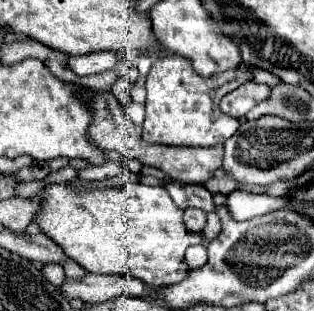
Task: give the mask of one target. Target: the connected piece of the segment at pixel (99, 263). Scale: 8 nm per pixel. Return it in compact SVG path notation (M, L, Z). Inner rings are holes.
M132 182L90 192L74 192L70 186L48 184L44 188L44 206L34 222L38 222L42 232L84 270L94 274L132 276L146 286L181 282L189 271L184 262L186 248L204 242L202 232L188 230L184 224L184 210L170 200L164 188ZM154 250L162 250L162 254L154 258Z

